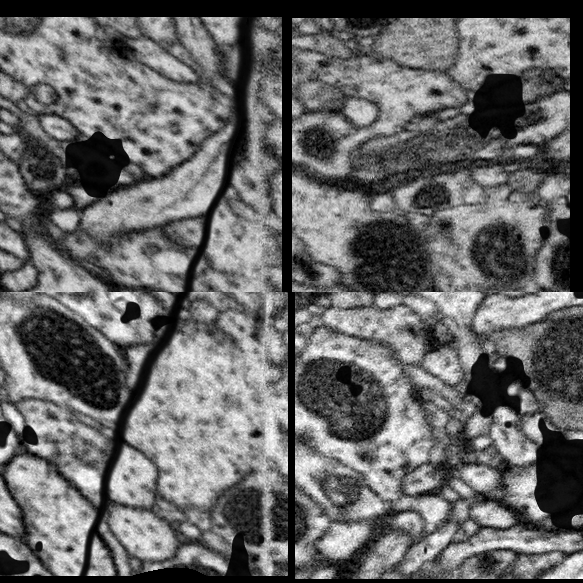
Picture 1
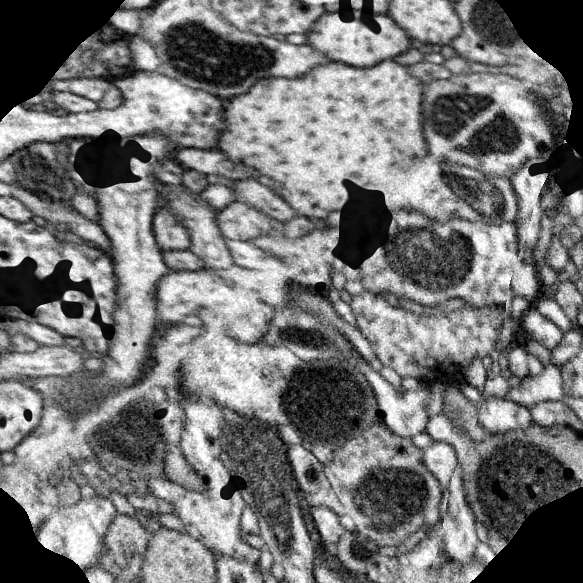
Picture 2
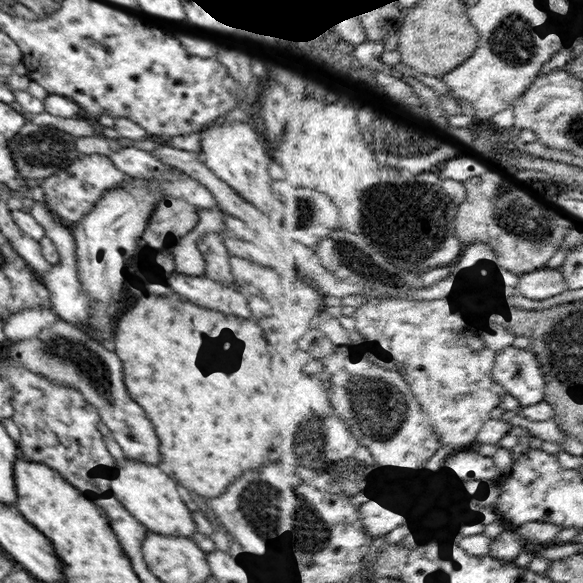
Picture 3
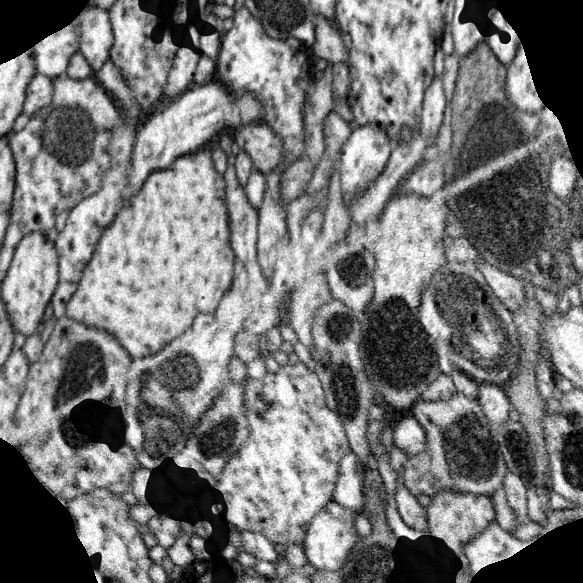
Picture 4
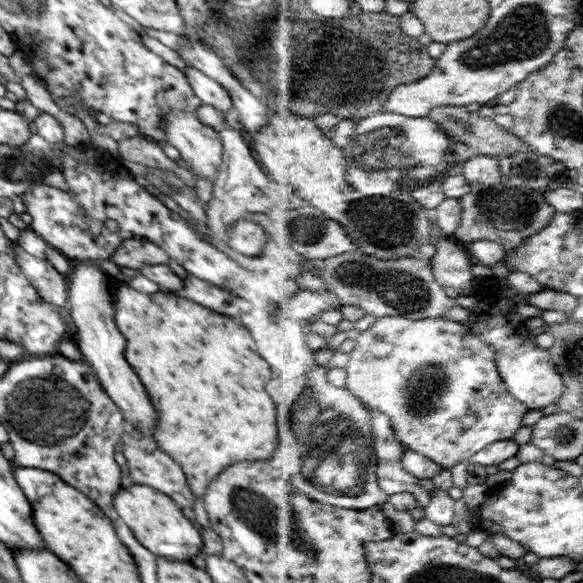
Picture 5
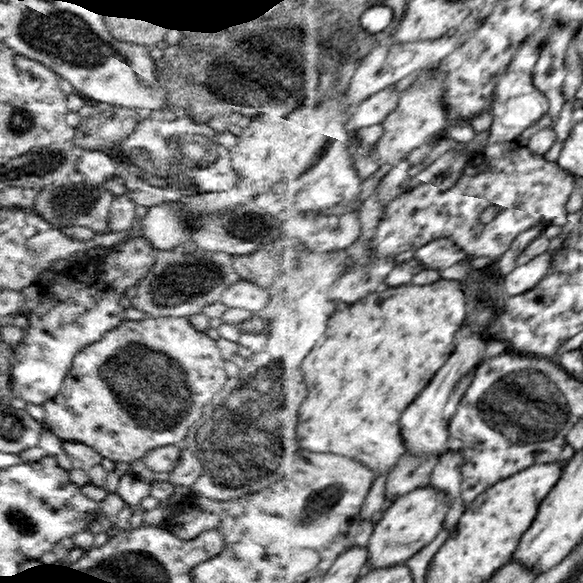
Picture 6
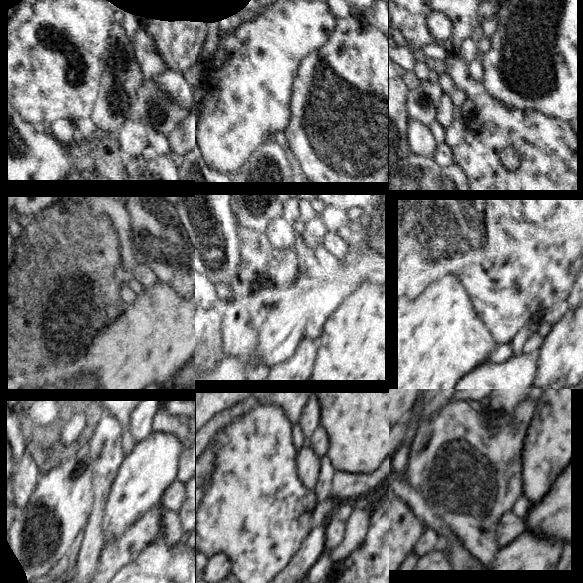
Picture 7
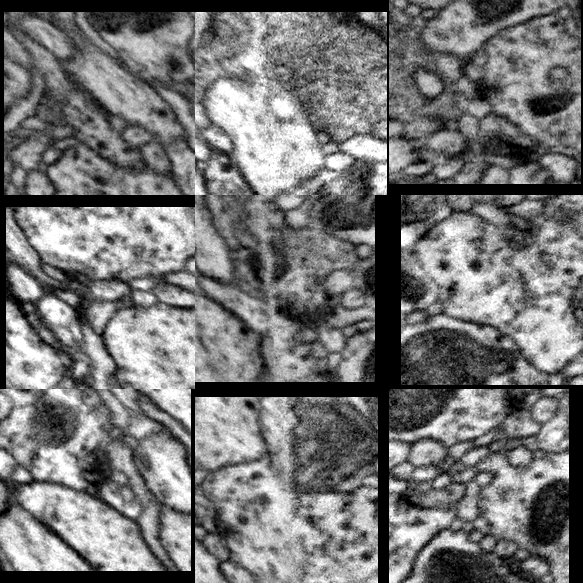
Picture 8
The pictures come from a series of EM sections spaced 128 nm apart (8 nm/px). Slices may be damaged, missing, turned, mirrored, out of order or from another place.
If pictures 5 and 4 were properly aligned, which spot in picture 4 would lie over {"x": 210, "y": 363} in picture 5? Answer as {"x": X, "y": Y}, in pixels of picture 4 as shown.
{"x": 189, "y": 256}

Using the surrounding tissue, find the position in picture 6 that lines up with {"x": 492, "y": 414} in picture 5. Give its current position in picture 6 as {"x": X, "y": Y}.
{"x": 79, "y": 410}

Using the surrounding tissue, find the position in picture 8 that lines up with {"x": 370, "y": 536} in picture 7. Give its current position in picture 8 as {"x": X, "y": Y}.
{"x": 46, "y": 335}

